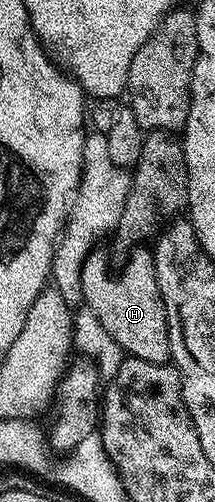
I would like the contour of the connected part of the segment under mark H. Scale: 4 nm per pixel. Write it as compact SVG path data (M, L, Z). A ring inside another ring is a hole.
M102 248L90 251L82 269L82 302L84 306L96 314L104 330L111 334L120 348L131 358L148 360L149 362L170 362L170 341L168 340L168 320L166 319L166 305L160 296L160 288L154 271L154 255L149 249L134 248L130 259L122 266L117 274L110 270L110 262Z

